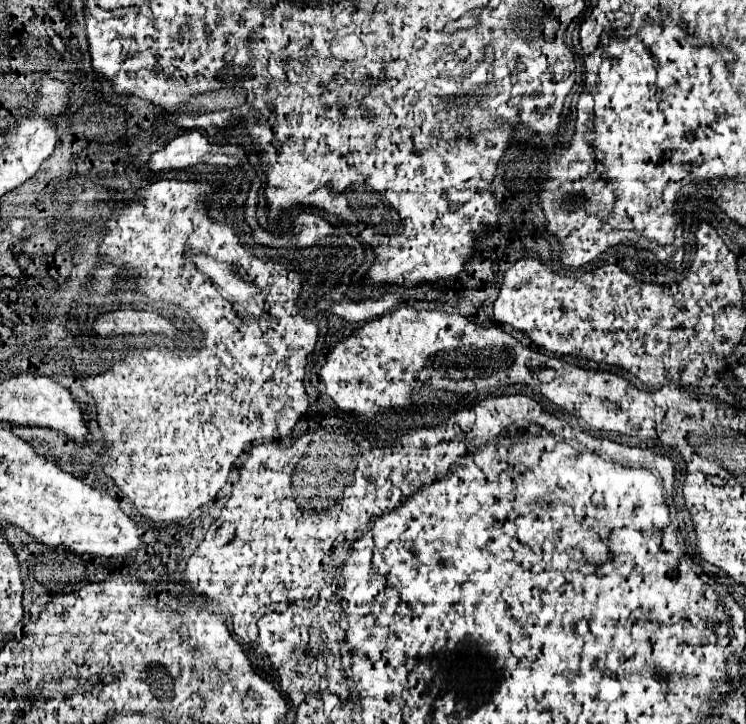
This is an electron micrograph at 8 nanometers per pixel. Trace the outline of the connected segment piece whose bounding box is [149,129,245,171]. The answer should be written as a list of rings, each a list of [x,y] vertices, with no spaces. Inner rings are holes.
[[[185,131],[183,135],[179,135],[177,139],[173,139],[167,147],[163,147],[161,151],[153,153],[149,159],[149,167],[153,171],[161,171],[161,169],[185,169],[197,163],[211,163],[211,165],[239,165],[239,161],[245,159],[245,149],[241,145],[217,145],[217,143],[209,143],[199,131]]]

